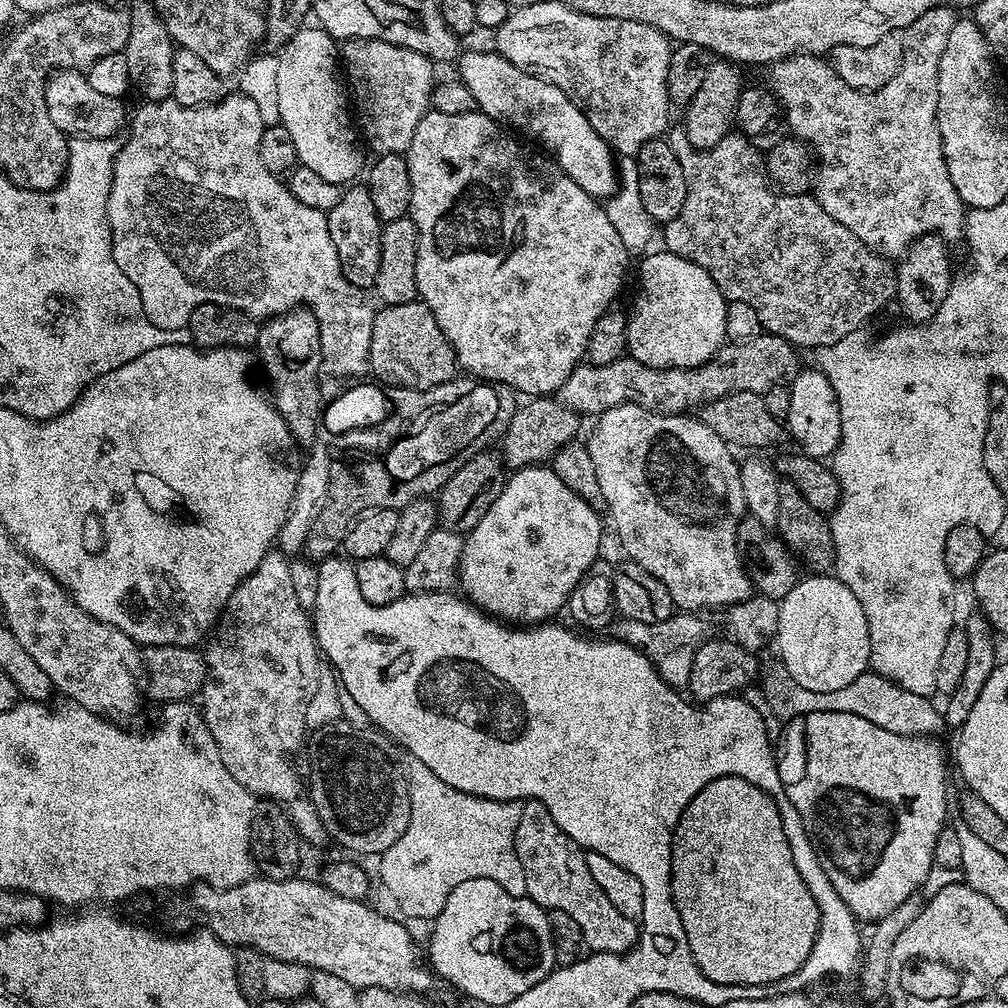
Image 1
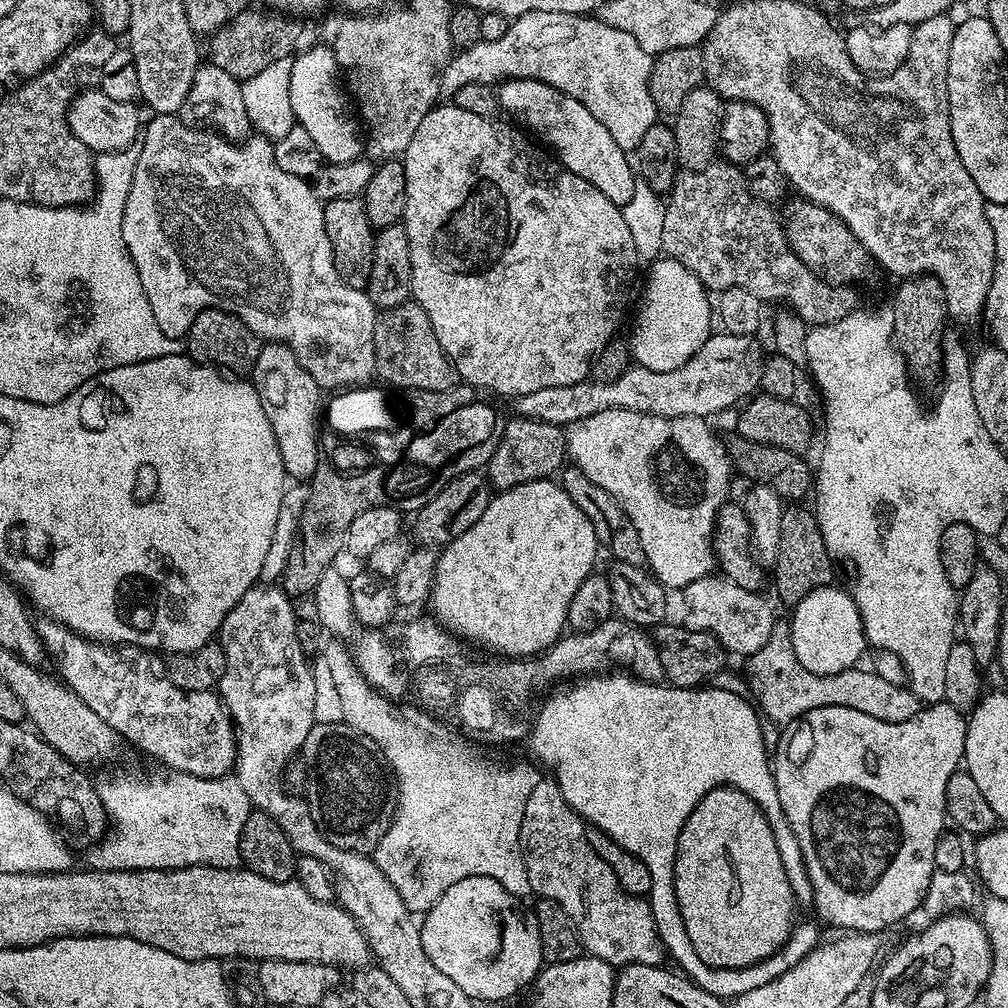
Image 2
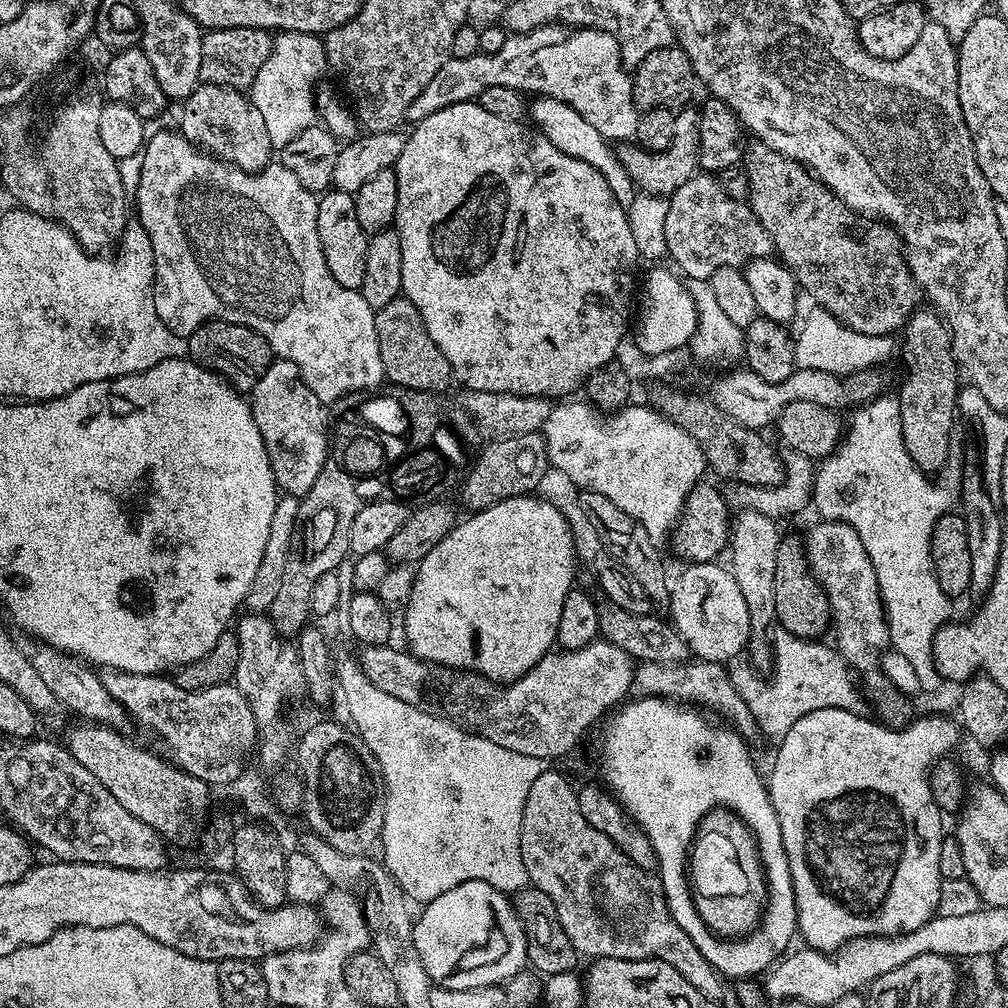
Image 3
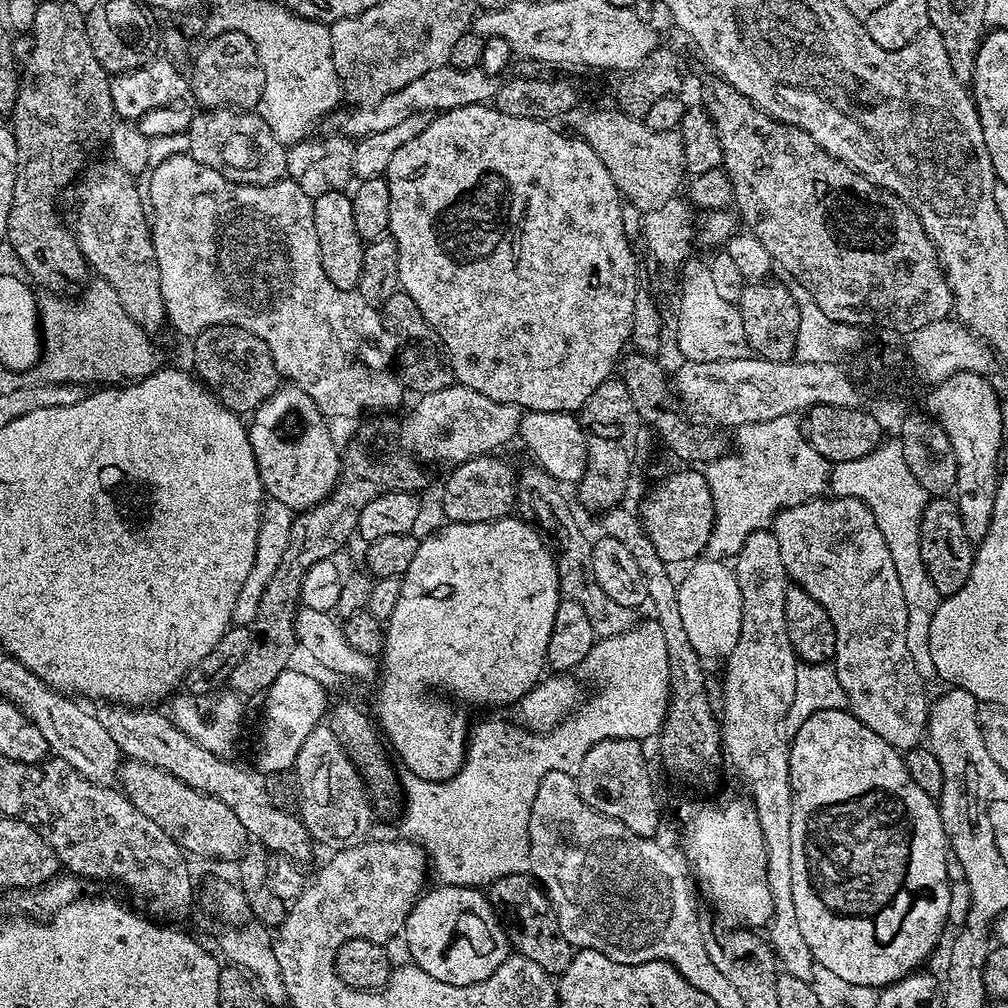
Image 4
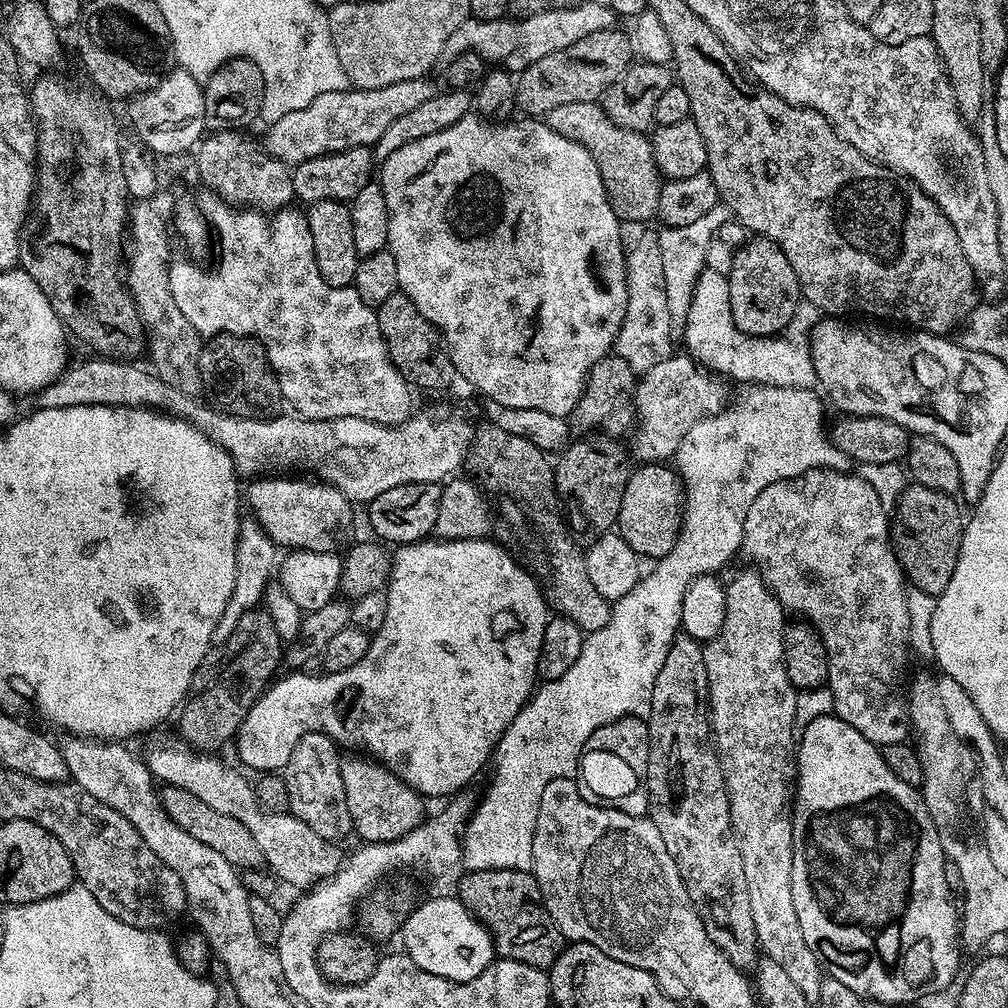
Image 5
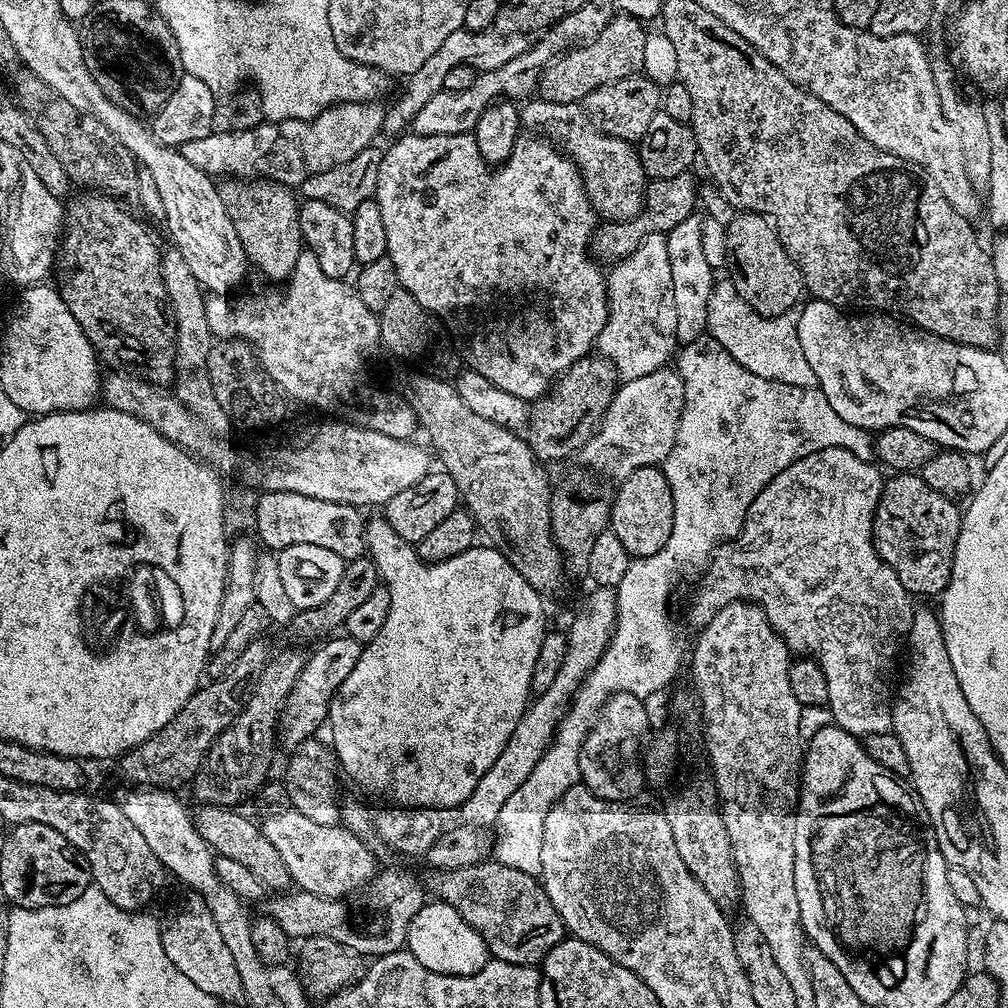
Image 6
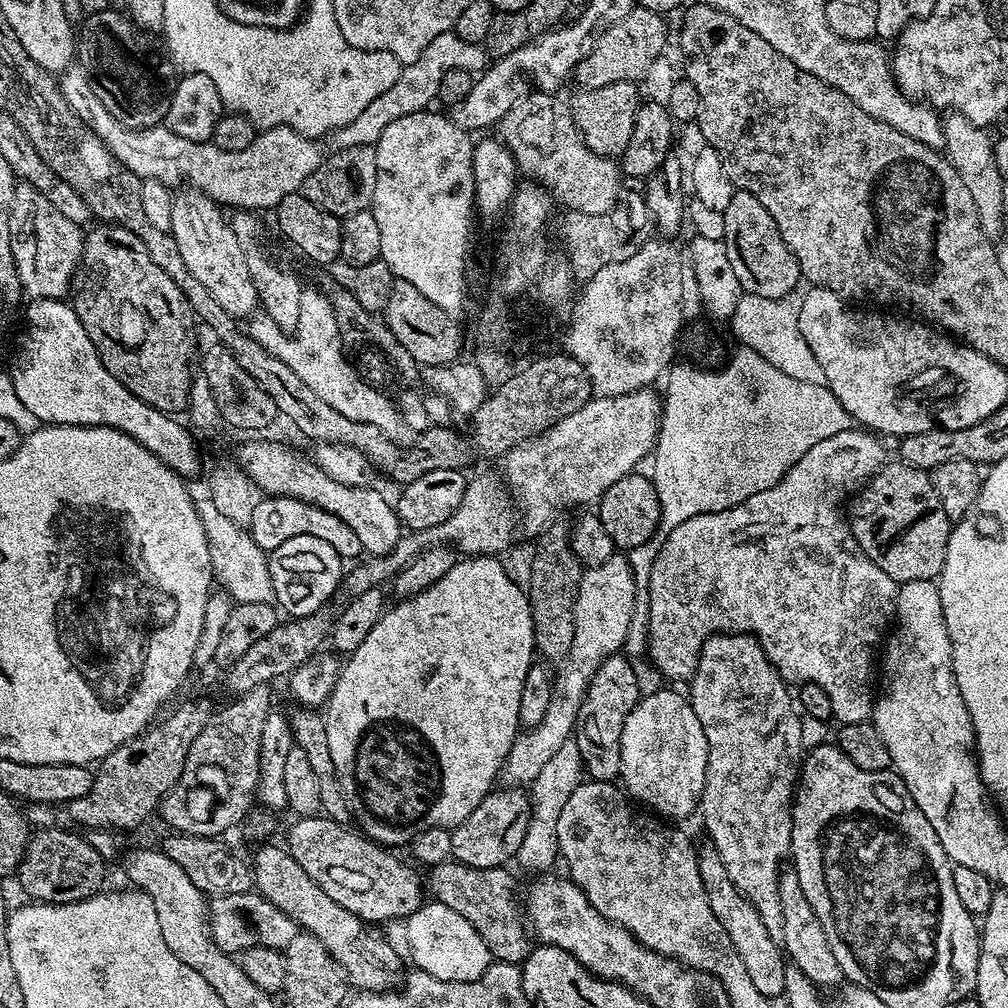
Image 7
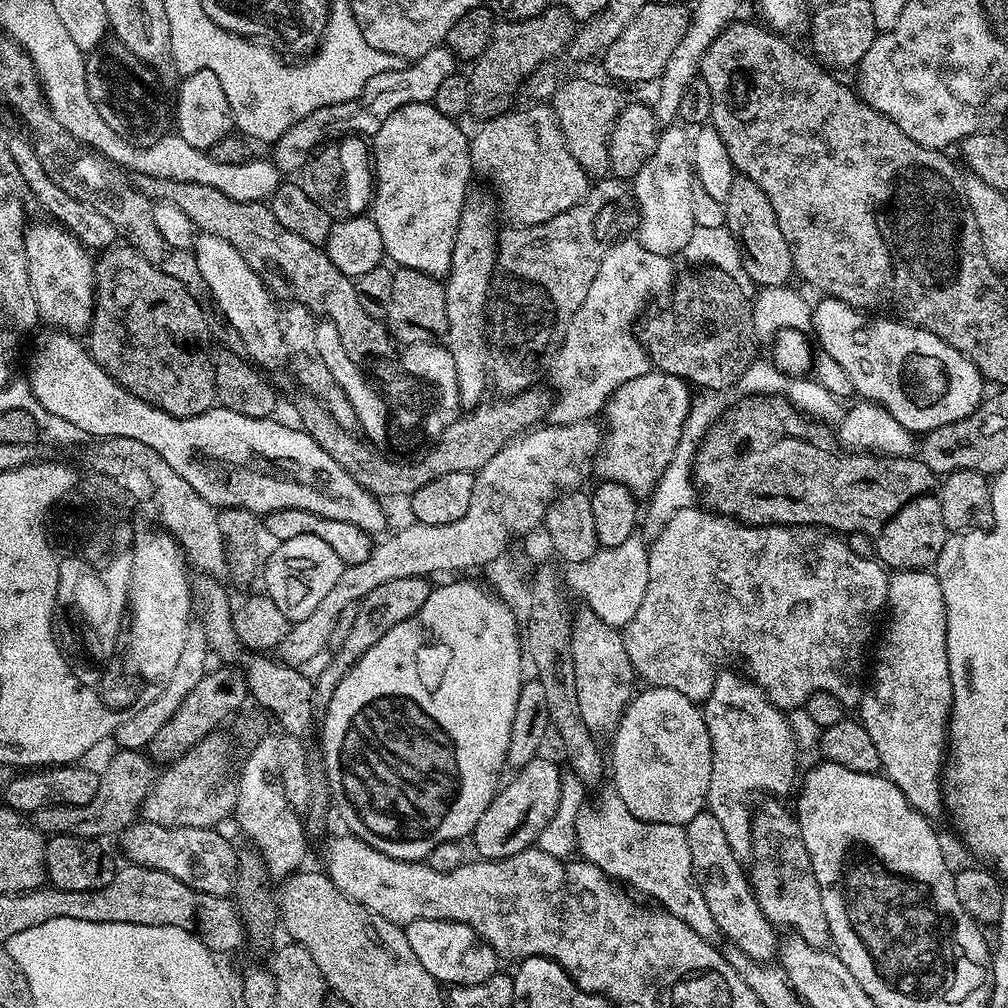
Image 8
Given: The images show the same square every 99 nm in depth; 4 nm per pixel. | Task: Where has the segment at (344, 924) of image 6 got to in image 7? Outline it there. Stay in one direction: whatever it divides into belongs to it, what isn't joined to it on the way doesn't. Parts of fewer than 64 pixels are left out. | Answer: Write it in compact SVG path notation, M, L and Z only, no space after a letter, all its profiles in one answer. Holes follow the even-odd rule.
M255 890L242 894L213 896L207 903L210 934L222 951L229 954L239 954L244 949L254 946L283 950L290 946L290 941L295 938L298 931L298 925L294 921L286 914L282 914L282 910L274 906L274 902L270 902Z

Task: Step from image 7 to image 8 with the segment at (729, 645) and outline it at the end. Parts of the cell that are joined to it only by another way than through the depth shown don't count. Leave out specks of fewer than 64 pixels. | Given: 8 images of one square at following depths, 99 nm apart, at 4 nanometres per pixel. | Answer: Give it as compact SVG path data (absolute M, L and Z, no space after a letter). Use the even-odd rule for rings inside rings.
M724 670L717 671L716 681L714 682L708 699L703 701L702 704L703 716L706 724L706 730L709 731L710 742L712 743L713 752L713 764L710 770L710 784L709 784L709 794L707 799L707 811L714 814L714 818L718 818L719 824L722 826L722 830L726 834L726 842L730 842L730 850L734 850L734 854L741 862L747 861L752 855L752 817L754 815L753 809L748 809L752 804L752 799L755 798L759 792L769 792L769 797L772 798L784 798L788 791L793 788L798 780L798 772L796 776L796 756L798 757L798 749L796 743L794 742L794 734L790 730L788 725L788 717L785 715L781 709L776 708L768 699L766 694L755 684L752 679L747 675L741 674L739 676L736 672L724 672Z

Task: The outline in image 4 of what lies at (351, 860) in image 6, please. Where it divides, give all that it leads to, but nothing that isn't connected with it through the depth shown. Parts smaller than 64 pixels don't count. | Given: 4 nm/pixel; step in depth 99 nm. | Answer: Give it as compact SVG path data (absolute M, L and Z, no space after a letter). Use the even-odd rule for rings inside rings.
M107 702L95 709L95 716L102 727L118 742L121 753L128 760L137 760L146 766L154 766L158 770L166 770L166 774L174 774L178 782L186 782L194 790L207 796L218 798L218 802L226 802L230 810L234 810L238 822L248 832L255 843L268 849L269 853L286 854L291 860L305 862L312 856L314 841L304 829L304 821L299 815L278 810L266 799L263 783L251 771L232 764L231 759L198 746L192 738L186 738L178 726L174 726L171 715L164 716L160 710L148 706L129 706L126 704L109 704Z

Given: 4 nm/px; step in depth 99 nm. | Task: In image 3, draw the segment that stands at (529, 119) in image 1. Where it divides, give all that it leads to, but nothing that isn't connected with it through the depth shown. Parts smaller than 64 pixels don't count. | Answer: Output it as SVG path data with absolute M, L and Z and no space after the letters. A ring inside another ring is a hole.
M549 96L537 97L533 101L533 104L531 101L528 108L529 117L532 116L534 120L532 121L533 125L544 136L550 138L550 142L557 146L558 150L562 150L564 154L578 158L580 161L589 162L590 165L594 166L606 178L607 185L610 186L611 192L619 205L625 211L628 211L630 206L634 204L638 189L633 180L629 178L629 174L626 173L625 167L621 165L619 155L615 152L613 145L568 103L560 102Z

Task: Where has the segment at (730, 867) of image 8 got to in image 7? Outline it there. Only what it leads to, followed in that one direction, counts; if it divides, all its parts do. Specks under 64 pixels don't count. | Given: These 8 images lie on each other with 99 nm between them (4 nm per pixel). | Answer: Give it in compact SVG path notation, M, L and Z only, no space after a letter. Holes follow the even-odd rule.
M710 842L705 843L705 848L699 849L696 861L698 862L698 874L702 874L702 886L706 890L706 898L710 898L710 910L714 910L714 918L718 918L718 922L722 922L722 930L726 930L726 938L730 938L730 942L734 942L734 950L738 950L738 958L742 958L742 966L746 966L746 974L750 974L750 982L754 982L758 994L769 998L783 997L786 986L786 970L789 965L786 963L786 956L781 945L774 938L770 938L770 930L766 930L766 926L762 926L762 918L758 914L758 910L754 910L750 901L736 889L734 882L730 882L730 874L726 874L726 866L722 866L722 858L716 847Z

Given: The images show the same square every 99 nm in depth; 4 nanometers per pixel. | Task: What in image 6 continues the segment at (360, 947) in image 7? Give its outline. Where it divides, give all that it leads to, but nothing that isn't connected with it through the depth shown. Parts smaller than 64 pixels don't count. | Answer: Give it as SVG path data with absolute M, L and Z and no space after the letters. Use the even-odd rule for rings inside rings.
M200 804L197 809L197 812L194 812L196 829L198 834L202 834L213 853L234 858L234 862L242 862L242 866L246 866L246 870L251 870L254 878L258 878L258 882L262 882L265 889L284 890L287 889L284 887L289 887L286 862L278 858L278 850L274 850L270 838L266 838L263 827L257 821L255 824L254 821L247 820L235 807L219 808L216 804Z

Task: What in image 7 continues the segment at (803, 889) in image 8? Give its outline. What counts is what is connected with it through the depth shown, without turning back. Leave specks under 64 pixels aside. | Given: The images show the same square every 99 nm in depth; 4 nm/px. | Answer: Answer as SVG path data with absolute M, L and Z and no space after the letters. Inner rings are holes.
M795 870L781 871L778 896L782 898L784 923L782 948L791 967L797 968L803 976L810 978L810 982L818 989L825 990L832 987L835 989L845 979L844 971L842 966L838 966L838 958L834 958L834 950L830 950L826 930L822 930L822 922L818 922L818 914L814 914L814 906L810 906L810 902L806 902L806 894L802 894L802 886L798 882L798 874Z

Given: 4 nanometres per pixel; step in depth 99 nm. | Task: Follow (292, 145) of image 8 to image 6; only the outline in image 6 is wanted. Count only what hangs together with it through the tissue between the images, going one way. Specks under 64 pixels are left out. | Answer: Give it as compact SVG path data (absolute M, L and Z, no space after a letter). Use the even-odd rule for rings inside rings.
M465 27L459 28L457 32L450 34L450 38L446 38L446 42L442 42L442 46L438 46L438 50L434 50L434 54L430 54L430 58L426 58L422 70L407 77L405 84L408 85L405 86L404 93L393 102L392 108L390 104L384 113L383 135L388 135L388 138L399 137L411 125L414 114L422 110L423 104L428 99L434 98L434 94L444 91L446 74L454 70L454 66L468 64L475 68L477 73L498 70L498 66L506 66L506 62L510 62L516 56L521 56L528 47L530 47L528 36L501 36L495 30L470 32Z

